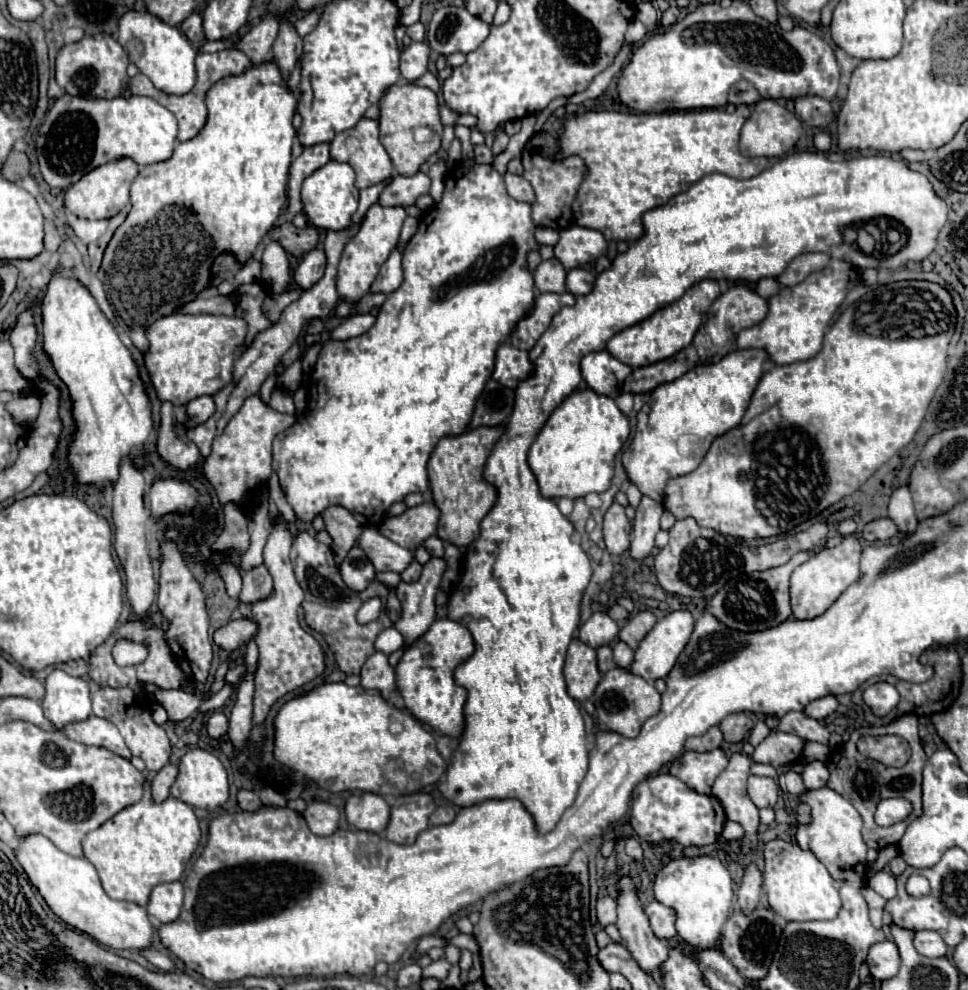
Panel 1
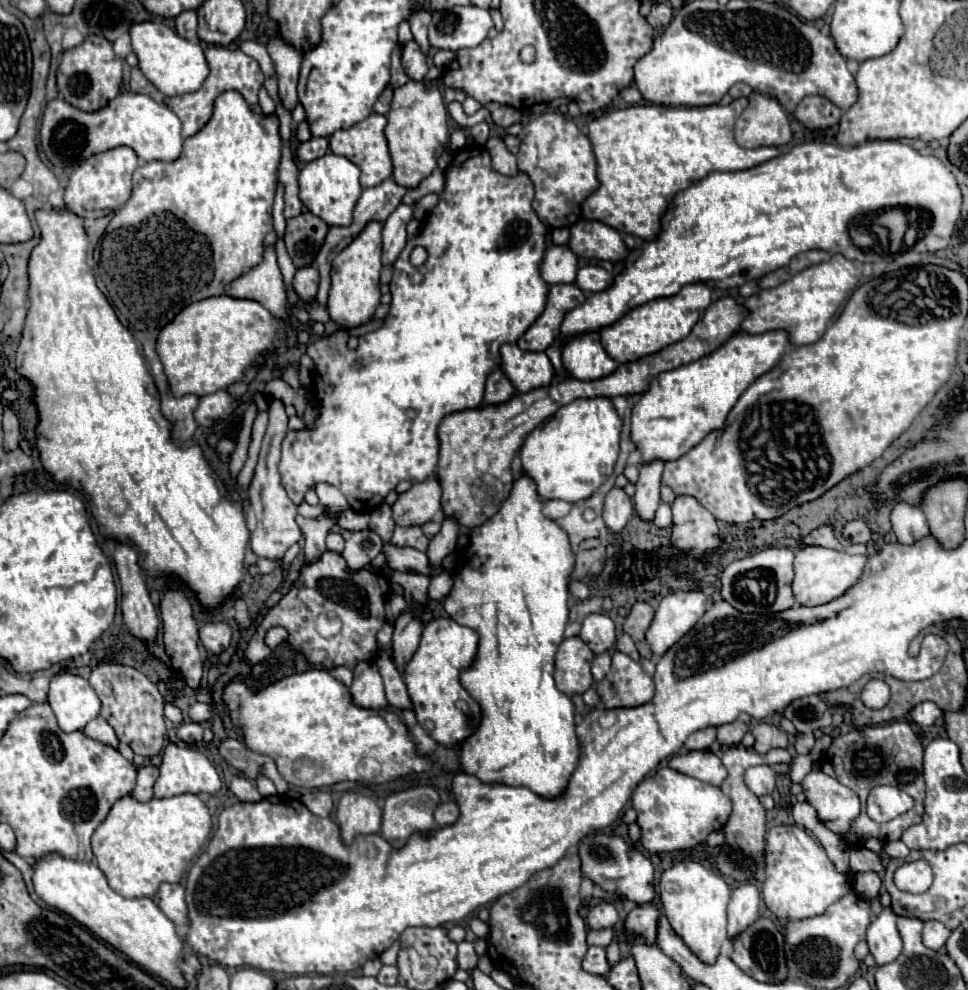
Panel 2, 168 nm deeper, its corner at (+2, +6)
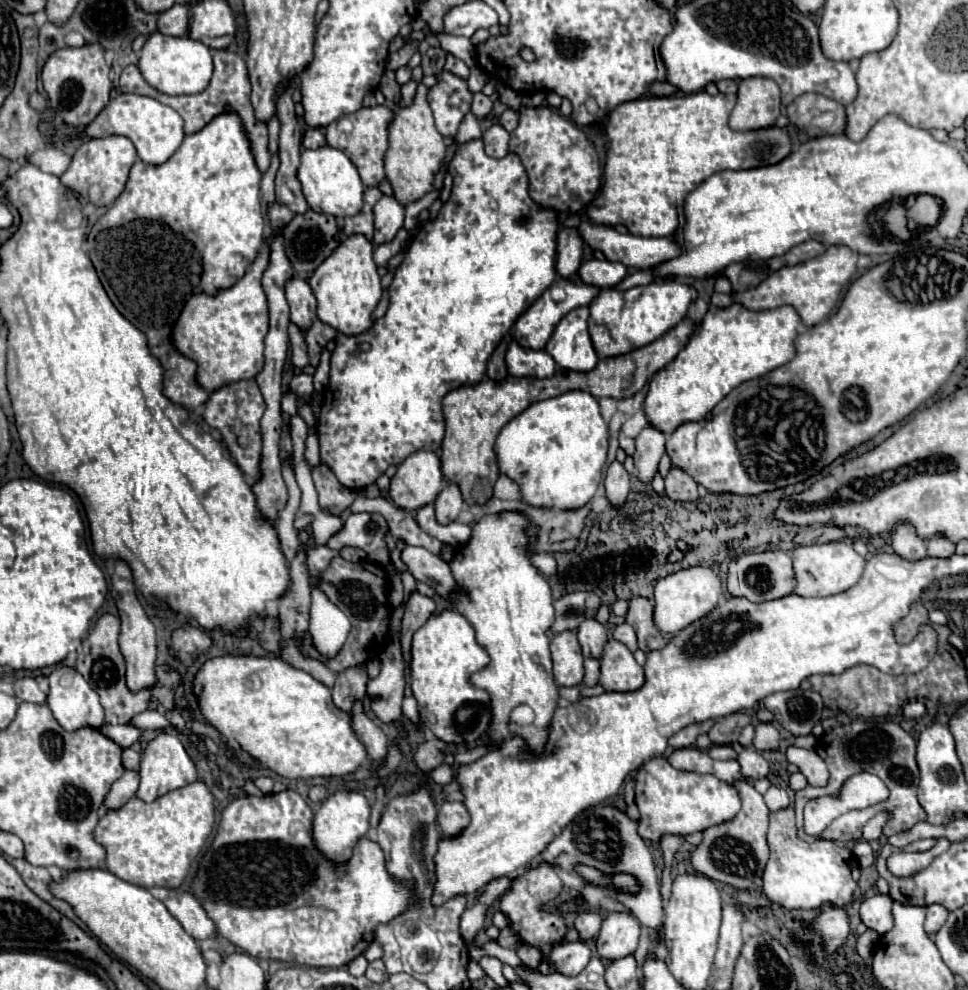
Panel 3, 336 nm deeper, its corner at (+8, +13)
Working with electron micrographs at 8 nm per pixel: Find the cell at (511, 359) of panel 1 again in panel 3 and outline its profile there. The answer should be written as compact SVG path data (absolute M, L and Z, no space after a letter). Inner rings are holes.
M515 342L509 344L505 362L511 376L549 378L555 374L555 360L545 350L525 350Z

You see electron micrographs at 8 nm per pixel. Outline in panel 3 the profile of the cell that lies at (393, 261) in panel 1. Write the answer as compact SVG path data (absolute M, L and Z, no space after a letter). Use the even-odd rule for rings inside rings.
M381 196L381 200L373 206L375 216L375 244L385 244L395 238L397 230L403 226L405 208L393 196Z

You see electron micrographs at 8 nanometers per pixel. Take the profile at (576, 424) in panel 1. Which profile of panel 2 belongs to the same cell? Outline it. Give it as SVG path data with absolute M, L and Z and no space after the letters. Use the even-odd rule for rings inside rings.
M609 397L575 399L563 405L555 417L533 429L521 445L521 463L525 473L535 481L541 499L563 499L577 503L595 493L619 455L621 417Z

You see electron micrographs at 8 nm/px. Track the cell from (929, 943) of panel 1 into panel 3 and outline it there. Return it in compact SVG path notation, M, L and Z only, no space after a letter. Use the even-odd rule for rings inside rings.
M931 904L927 908L927 918L925 918L925 932L927 934L935 934L947 920L949 916L949 910L941 904Z

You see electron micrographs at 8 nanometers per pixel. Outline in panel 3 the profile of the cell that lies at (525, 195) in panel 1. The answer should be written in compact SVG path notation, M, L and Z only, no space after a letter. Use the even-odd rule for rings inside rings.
M493 124L485 134L483 134L483 142L485 142L485 152L493 158L503 158L507 154L507 144L509 144L509 132L501 126L501 124Z

